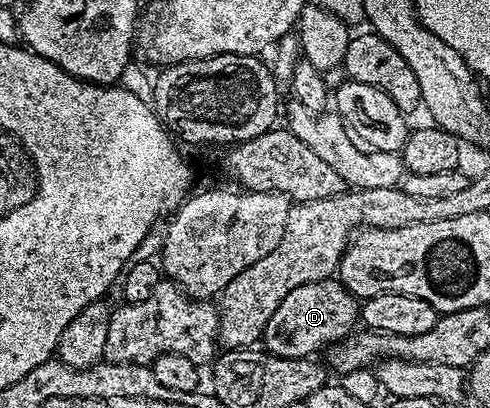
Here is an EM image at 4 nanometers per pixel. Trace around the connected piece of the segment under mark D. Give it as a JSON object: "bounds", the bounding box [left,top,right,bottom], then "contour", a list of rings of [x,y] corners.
{"bounds":[261,279,361,360],"contour":[[[338,279],[318,280],[297,286],[285,294],[281,306],[273,310],[273,318],[265,326],[261,344],[273,356],[302,360],[314,357],[315,351],[352,335],[361,316],[360,301]]]}

